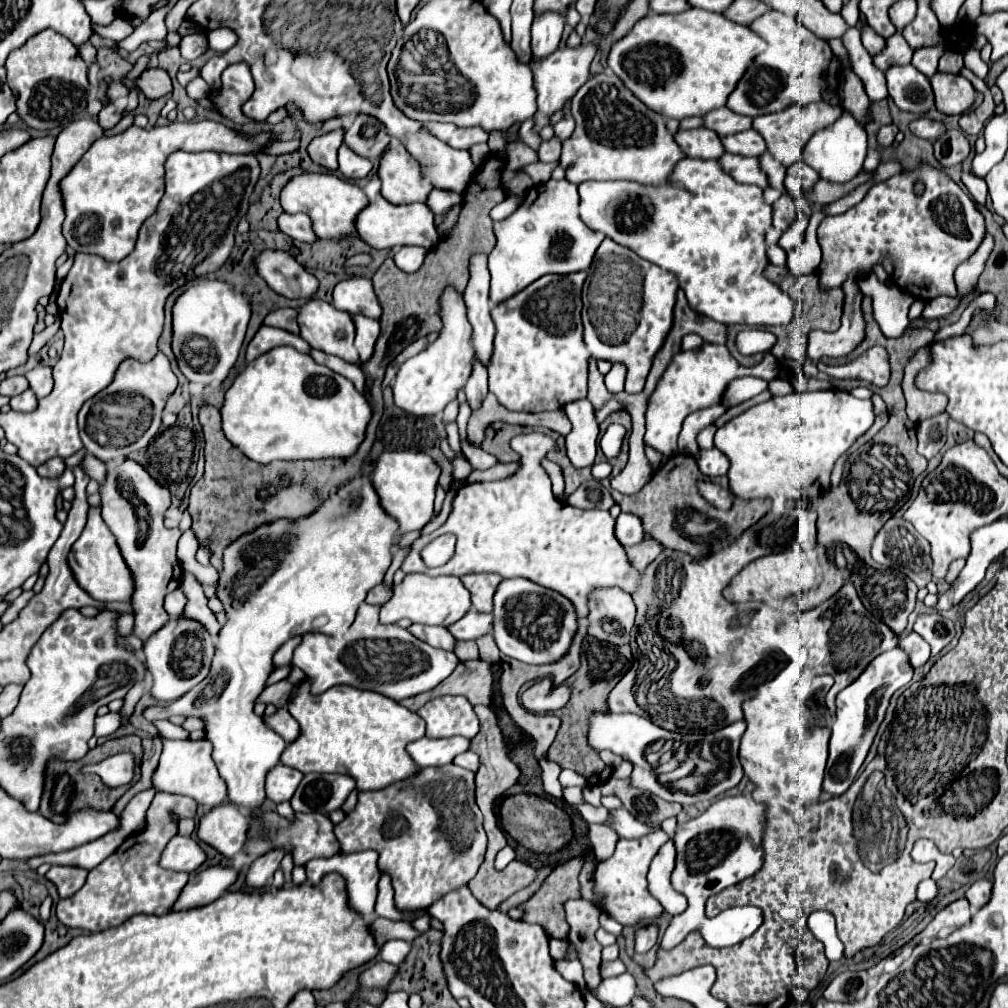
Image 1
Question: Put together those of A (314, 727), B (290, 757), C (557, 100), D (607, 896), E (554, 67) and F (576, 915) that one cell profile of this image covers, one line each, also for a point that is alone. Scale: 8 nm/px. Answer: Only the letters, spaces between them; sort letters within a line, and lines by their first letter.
A B
C E
D
F

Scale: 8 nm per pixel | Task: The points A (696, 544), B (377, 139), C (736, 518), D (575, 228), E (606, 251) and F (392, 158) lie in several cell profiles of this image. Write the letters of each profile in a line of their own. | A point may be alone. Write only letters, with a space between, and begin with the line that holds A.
A C
B
D
E
F

